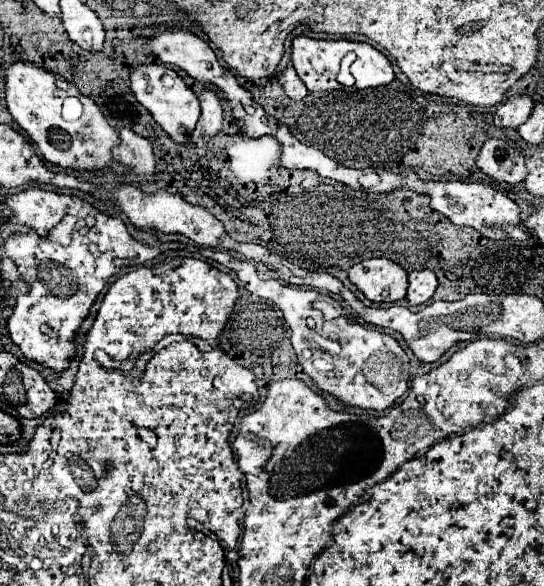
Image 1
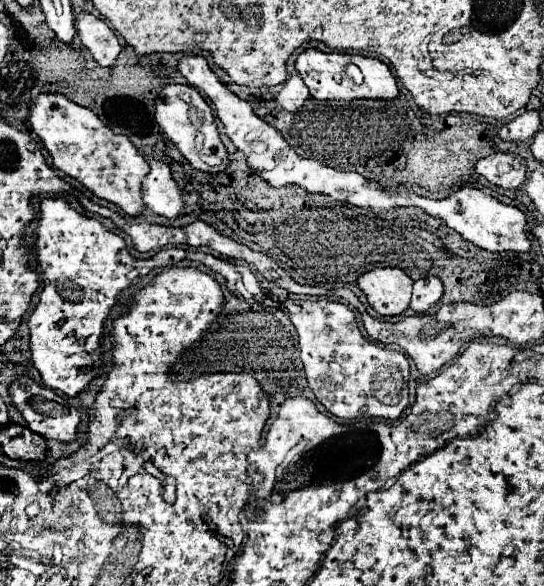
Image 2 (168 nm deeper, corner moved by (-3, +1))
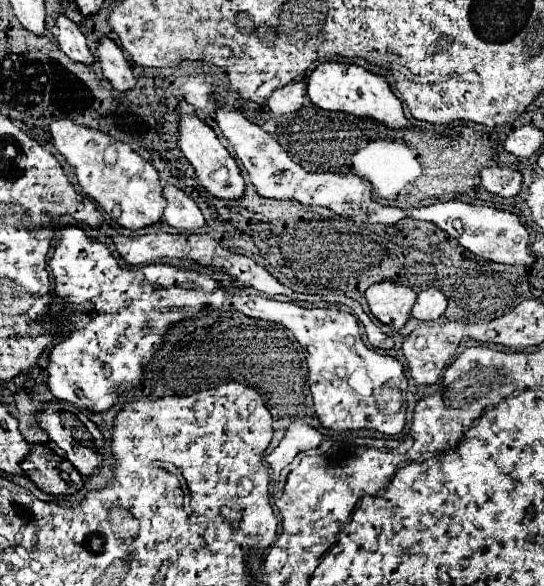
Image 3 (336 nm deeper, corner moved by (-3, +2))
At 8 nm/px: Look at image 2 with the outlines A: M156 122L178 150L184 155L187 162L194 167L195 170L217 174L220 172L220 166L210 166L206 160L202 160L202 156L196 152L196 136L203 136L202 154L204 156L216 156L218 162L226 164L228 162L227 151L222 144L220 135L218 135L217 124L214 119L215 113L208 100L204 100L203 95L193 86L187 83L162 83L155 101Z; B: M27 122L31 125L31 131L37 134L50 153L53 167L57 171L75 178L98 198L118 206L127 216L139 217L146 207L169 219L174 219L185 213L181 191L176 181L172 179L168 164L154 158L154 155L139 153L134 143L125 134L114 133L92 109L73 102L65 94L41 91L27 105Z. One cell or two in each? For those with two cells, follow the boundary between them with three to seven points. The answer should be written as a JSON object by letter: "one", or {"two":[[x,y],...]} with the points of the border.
{"A":"one","B":{"two":[[143,155],[149,167],[140,183],[141,196],[145,207]]}}

